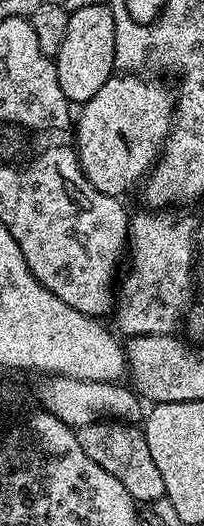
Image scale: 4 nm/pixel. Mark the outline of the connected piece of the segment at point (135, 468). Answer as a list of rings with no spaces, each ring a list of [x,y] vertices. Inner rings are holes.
[[[107,420],[77,427],[76,433],[80,440],[80,448],[84,448],[84,452],[88,452],[88,456],[96,460],[96,464],[100,464],[104,472],[116,476],[116,480],[120,480],[120,484],[128,488],[135,503],[153,504],[165,495],[164,479],[161,478],[156,463],[152,460],[152,451],[148,449],[146,435],[137,425]]]

